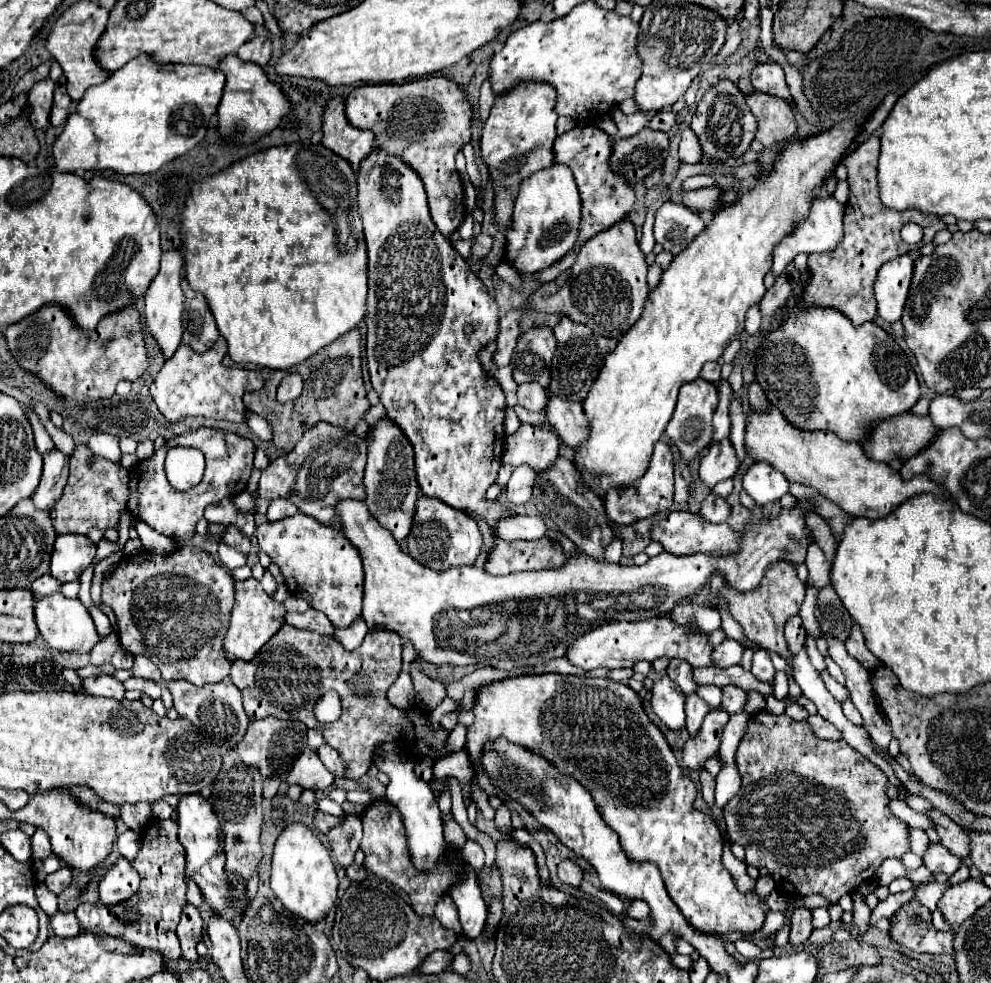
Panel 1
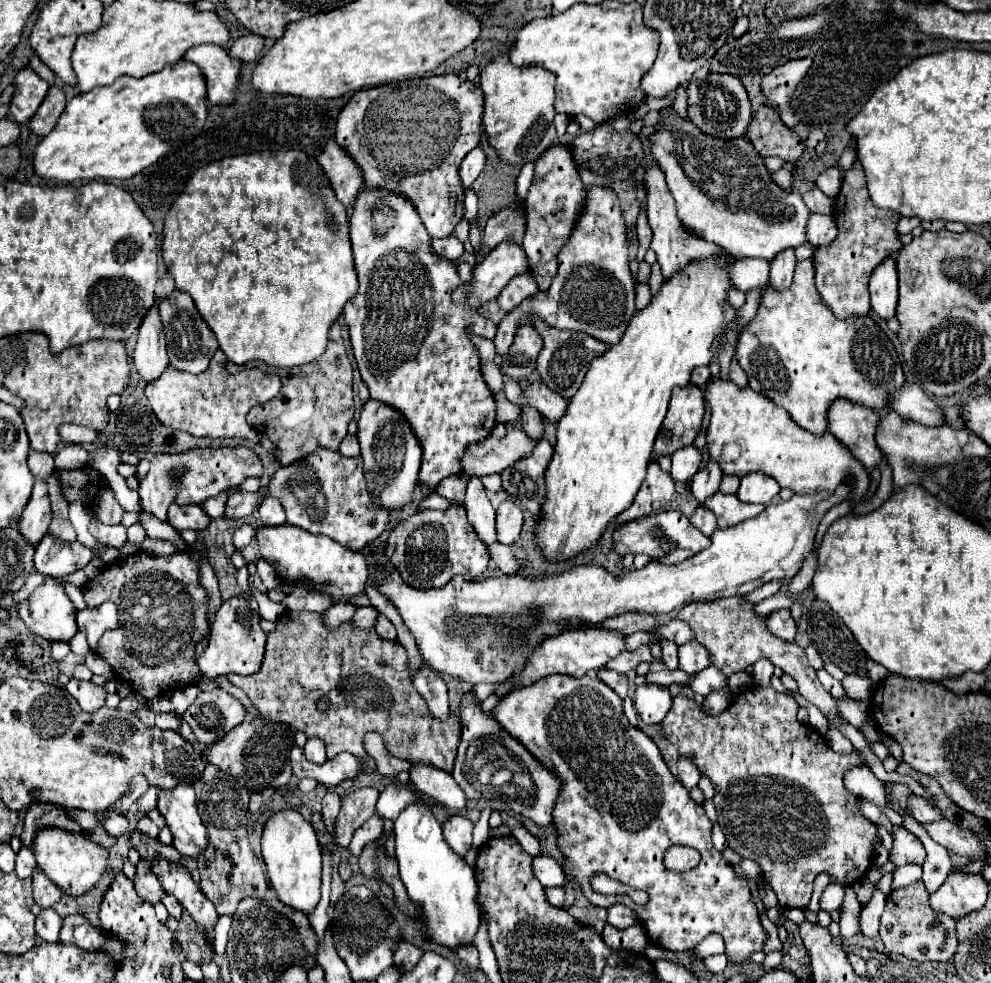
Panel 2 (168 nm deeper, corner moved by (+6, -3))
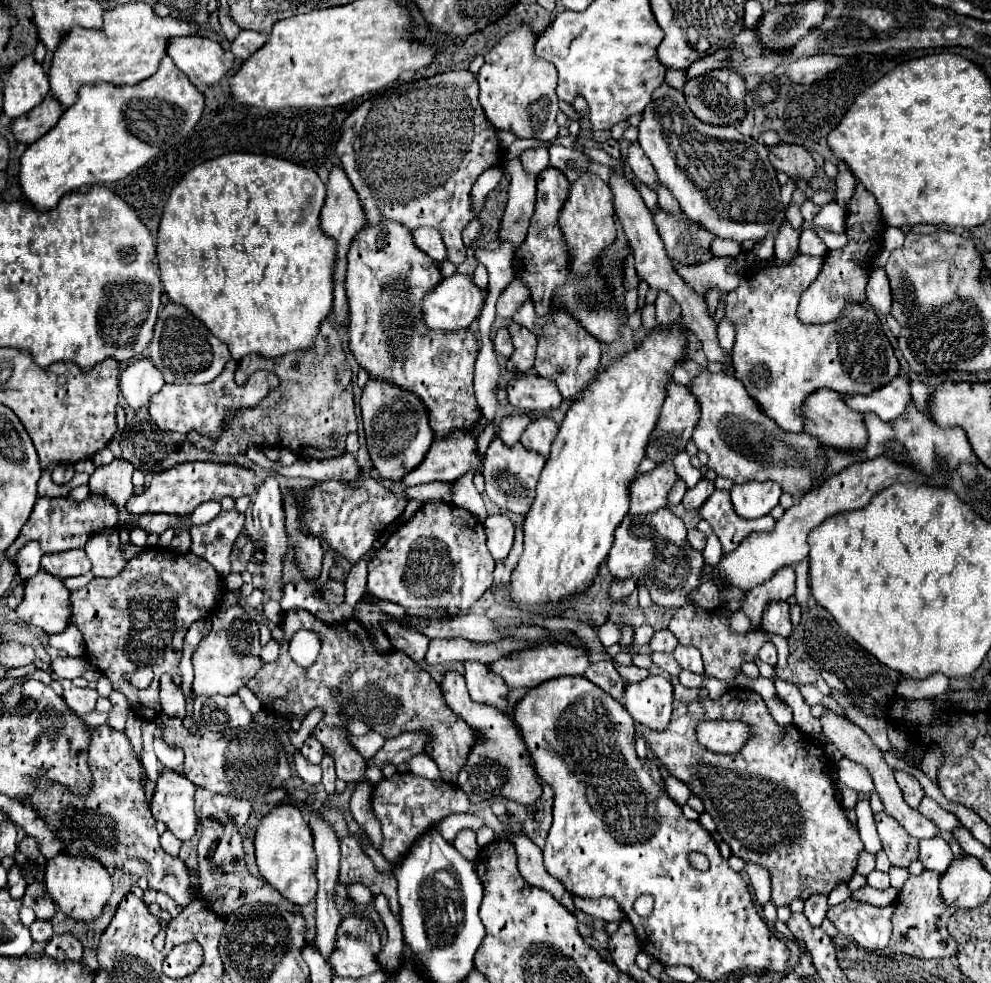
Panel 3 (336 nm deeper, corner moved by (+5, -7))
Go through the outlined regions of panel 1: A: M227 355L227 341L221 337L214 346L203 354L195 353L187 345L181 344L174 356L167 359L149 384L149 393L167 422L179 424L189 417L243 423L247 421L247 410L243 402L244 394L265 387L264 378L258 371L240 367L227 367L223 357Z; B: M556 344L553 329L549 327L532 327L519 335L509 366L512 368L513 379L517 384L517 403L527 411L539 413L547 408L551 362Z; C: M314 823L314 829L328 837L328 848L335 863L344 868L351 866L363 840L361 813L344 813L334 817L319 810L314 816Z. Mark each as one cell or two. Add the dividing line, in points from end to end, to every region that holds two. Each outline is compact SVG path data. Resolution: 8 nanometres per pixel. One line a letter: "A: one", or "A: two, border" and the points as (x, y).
A: one
B: two, border (517, 384), (534, 381), (547, 389)
C: two, border (343, 816), (339, 823), (333, 825), (324, 833)

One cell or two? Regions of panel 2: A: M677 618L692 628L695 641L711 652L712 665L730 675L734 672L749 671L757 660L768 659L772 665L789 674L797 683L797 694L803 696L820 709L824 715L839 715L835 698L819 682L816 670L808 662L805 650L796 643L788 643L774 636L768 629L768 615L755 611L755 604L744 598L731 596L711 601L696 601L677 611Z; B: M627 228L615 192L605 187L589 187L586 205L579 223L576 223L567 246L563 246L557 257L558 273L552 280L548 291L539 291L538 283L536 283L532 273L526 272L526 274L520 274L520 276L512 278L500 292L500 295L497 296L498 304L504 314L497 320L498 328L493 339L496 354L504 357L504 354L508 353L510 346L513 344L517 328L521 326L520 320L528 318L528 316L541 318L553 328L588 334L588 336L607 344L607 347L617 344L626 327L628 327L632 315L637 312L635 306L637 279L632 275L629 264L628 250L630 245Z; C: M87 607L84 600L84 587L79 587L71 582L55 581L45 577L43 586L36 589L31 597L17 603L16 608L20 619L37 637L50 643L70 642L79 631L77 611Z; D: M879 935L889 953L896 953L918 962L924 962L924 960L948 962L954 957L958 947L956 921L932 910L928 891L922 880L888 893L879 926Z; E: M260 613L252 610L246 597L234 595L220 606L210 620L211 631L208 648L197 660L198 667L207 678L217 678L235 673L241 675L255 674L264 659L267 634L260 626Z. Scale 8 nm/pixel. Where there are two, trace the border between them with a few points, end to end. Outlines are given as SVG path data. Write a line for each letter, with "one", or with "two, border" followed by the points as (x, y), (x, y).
A: one
B: two, border (538, 291), (521, 302), (504, 314)
C: two, border (62, 582), (63, 590), (76, 611)
D: one
E: one

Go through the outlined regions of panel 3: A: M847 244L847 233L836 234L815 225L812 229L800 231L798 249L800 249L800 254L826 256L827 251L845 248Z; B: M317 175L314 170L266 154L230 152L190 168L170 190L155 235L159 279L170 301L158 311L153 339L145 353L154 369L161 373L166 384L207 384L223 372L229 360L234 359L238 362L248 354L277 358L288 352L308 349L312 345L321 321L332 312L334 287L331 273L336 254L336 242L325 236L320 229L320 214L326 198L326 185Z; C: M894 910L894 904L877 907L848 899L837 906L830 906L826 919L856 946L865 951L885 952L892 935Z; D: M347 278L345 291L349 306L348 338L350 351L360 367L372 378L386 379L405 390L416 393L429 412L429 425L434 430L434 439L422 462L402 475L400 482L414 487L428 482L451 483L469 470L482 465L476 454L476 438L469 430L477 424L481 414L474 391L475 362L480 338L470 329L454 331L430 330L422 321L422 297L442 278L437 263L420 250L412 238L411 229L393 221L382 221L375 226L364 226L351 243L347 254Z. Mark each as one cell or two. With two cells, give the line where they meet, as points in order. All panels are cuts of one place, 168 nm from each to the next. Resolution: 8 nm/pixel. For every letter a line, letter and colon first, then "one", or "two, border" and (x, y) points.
A: two, border (812, 228), (820, 239), (828, 250)
B: two, border (170, 301), (186, 307), (227, 346), (232, 358)
C: one
D: two, border (467, 431), (465, 429), (453, 429), (443, 436), (434, 437)

